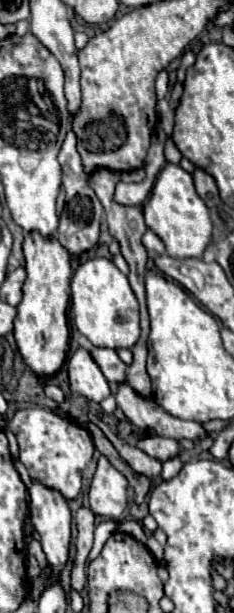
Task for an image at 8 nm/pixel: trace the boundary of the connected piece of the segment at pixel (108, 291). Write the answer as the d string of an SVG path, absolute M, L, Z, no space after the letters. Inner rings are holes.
M107 257L87 259L77 267L71 279L71 313L75 327L93 343L109 349L133 347L139 333L139 303L127 277Z

